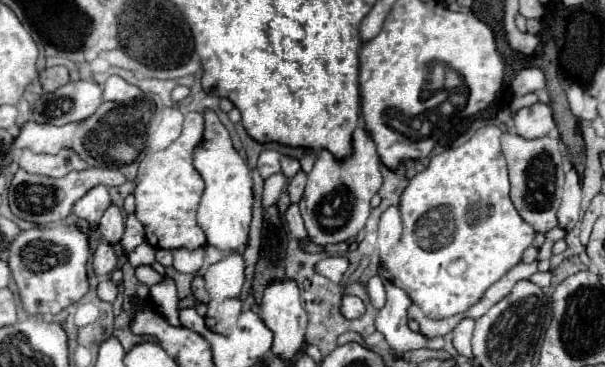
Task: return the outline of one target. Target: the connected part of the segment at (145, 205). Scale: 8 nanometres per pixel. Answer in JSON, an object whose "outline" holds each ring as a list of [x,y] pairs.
{"outline":[[[188,112],[184,128],[178,140],[166,150],[160,150],[146,158],[142,172],[136,178],[136,218],[144,224],[146,242],[154,248],[202,248],[206,236],[196,222],[196,208],[204,192],[204,180],[192,166],[192,152],[204,138],[204,118],[198,112]]]}

